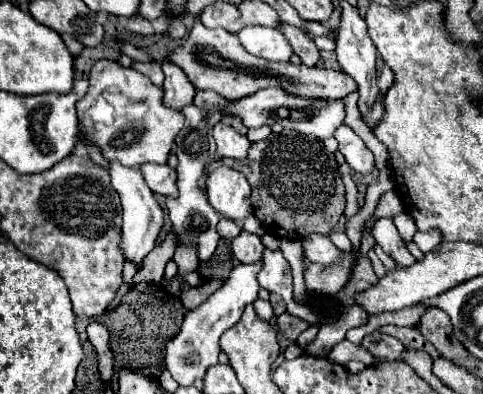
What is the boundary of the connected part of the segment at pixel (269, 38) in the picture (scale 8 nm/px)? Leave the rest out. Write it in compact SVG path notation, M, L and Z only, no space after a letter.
M249 26L243 28L237 36L249 54L265 58L269 62L289 62L293 54L289 42L275 28Z

